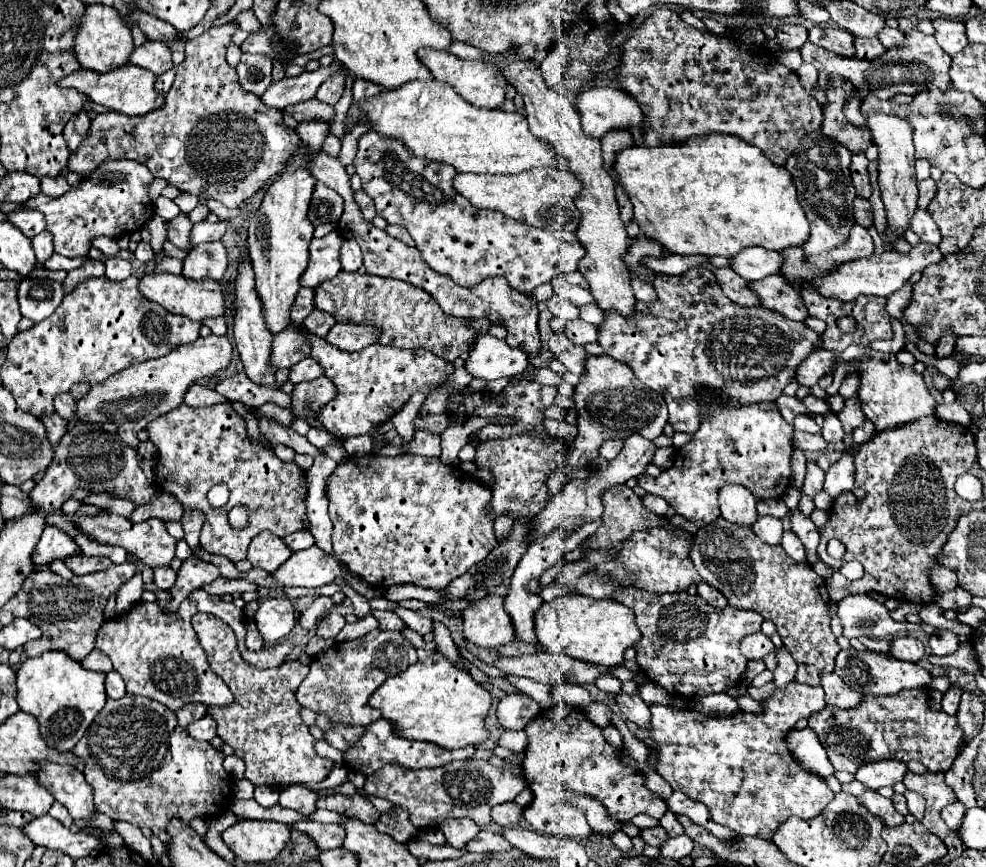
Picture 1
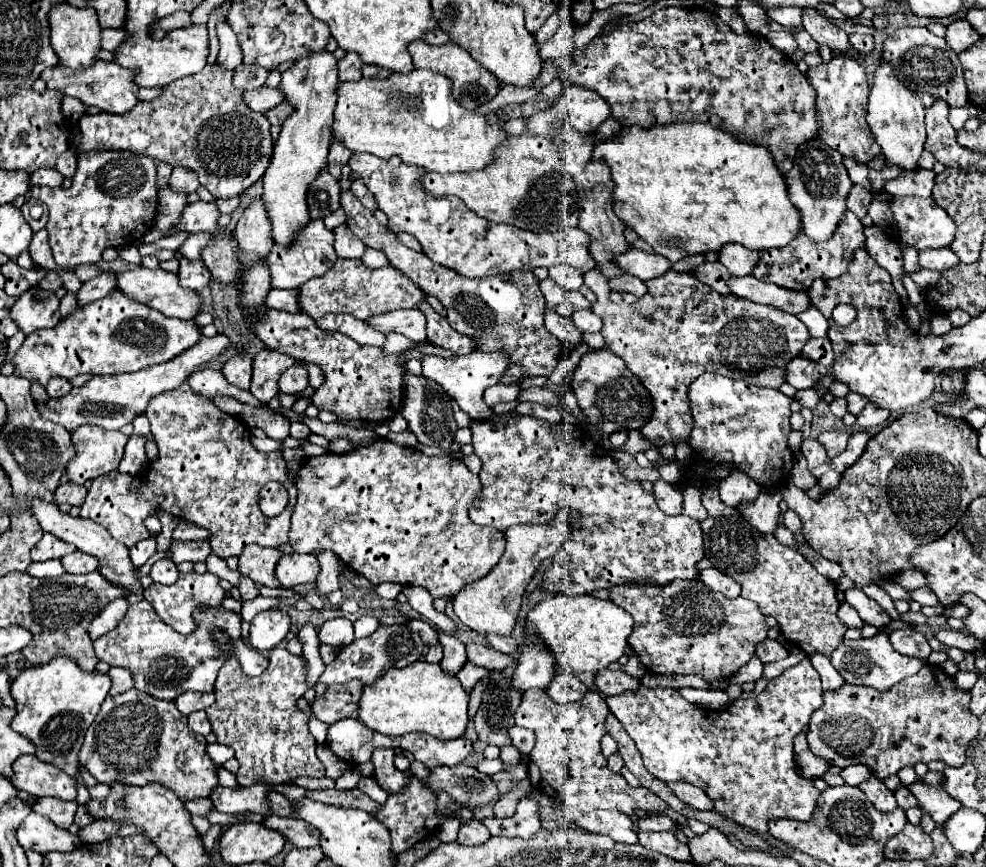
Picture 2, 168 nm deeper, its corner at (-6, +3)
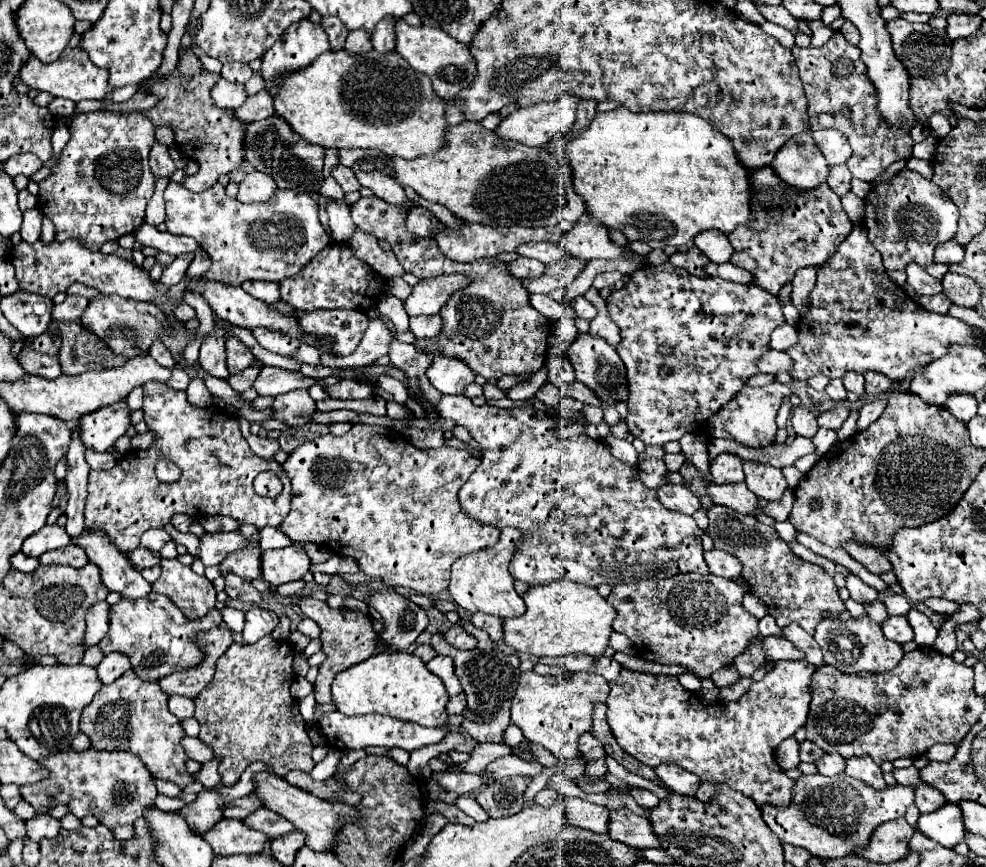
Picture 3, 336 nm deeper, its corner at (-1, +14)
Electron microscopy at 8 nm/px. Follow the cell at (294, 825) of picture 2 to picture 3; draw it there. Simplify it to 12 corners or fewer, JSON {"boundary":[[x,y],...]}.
{"boundary":[[258,808],[244,818],[252,830],[276,838],[294,830],[282,816]]}

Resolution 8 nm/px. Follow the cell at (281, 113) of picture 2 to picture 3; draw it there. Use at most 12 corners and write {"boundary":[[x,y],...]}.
{"boundary":[[262,90],[236,108],[238,120],[252,122],[274,114],[272,96]]}

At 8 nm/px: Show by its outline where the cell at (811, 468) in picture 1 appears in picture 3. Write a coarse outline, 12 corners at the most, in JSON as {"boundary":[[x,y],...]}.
{"boundary":[[792,406],[792,428],[812,438],[818,430],[816,414],[806,406]]}

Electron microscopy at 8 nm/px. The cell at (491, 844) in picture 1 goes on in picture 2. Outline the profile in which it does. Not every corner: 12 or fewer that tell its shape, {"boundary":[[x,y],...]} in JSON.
{"boundary":[[481,821],[461,825],[457,843],[477,845],[489,839]]}

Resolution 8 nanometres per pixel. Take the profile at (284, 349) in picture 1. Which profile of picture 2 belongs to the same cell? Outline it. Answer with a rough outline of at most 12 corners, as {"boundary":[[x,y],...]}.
{"boundary":[[265,347],[255,355],[251,393],[261,403],[295,359]]}

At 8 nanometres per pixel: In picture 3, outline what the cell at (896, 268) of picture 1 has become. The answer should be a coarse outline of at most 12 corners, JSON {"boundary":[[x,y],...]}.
{"boundary":[[956,240],[936,248],[934,260],[954,264],[964,258],[964,248]]}

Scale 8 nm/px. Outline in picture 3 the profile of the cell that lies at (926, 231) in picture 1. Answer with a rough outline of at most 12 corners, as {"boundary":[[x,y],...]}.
{"boundary":[[914,170],[874,184],[868,240],[886,270],[932,264],[956,204]]}

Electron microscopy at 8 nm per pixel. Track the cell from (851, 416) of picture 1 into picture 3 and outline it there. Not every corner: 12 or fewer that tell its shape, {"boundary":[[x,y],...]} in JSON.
{"boundary":[[854,372],[842,378],[848,392],[864,394],[864,376]]}

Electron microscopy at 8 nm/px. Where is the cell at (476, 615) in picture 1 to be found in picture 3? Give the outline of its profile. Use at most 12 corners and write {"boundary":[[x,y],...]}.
{"boundary":[[520,530],[452,564],[450,594],[468,612],[520,616],[508,564]]}

